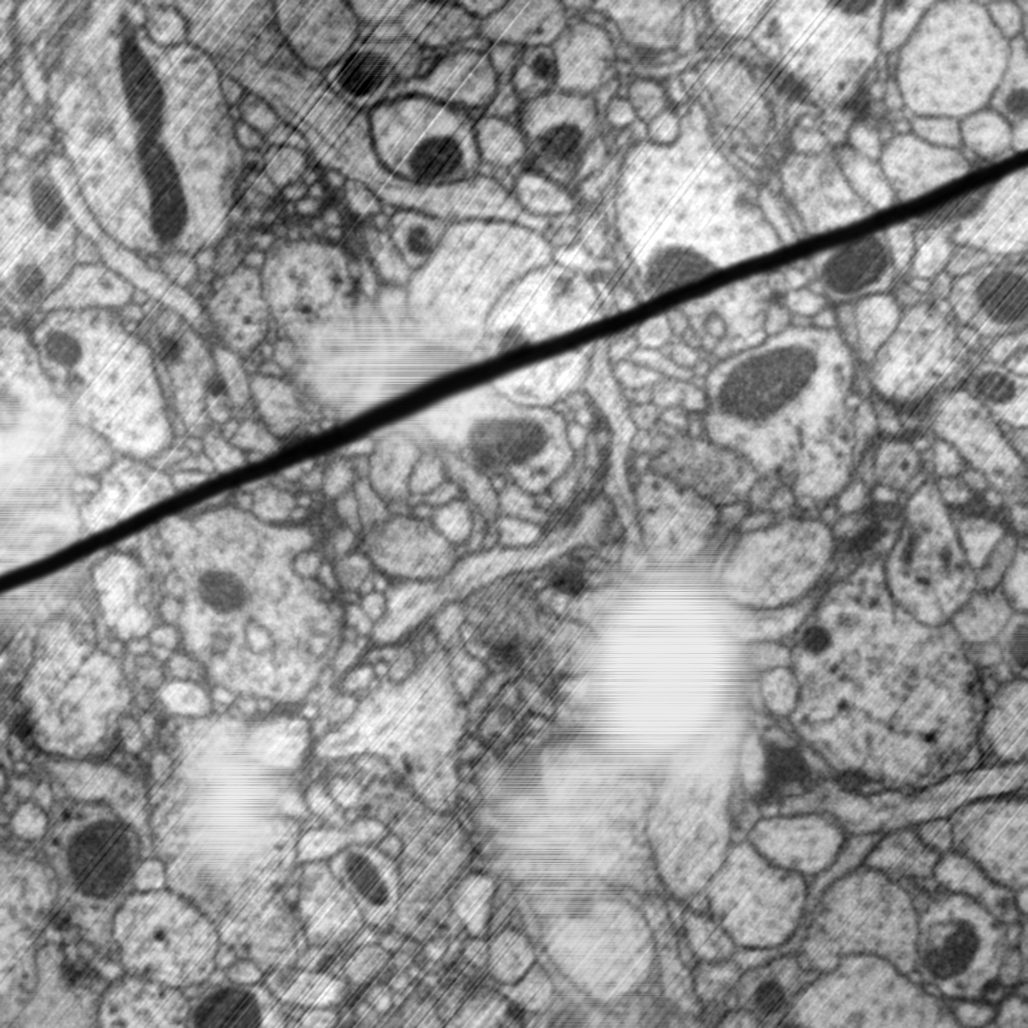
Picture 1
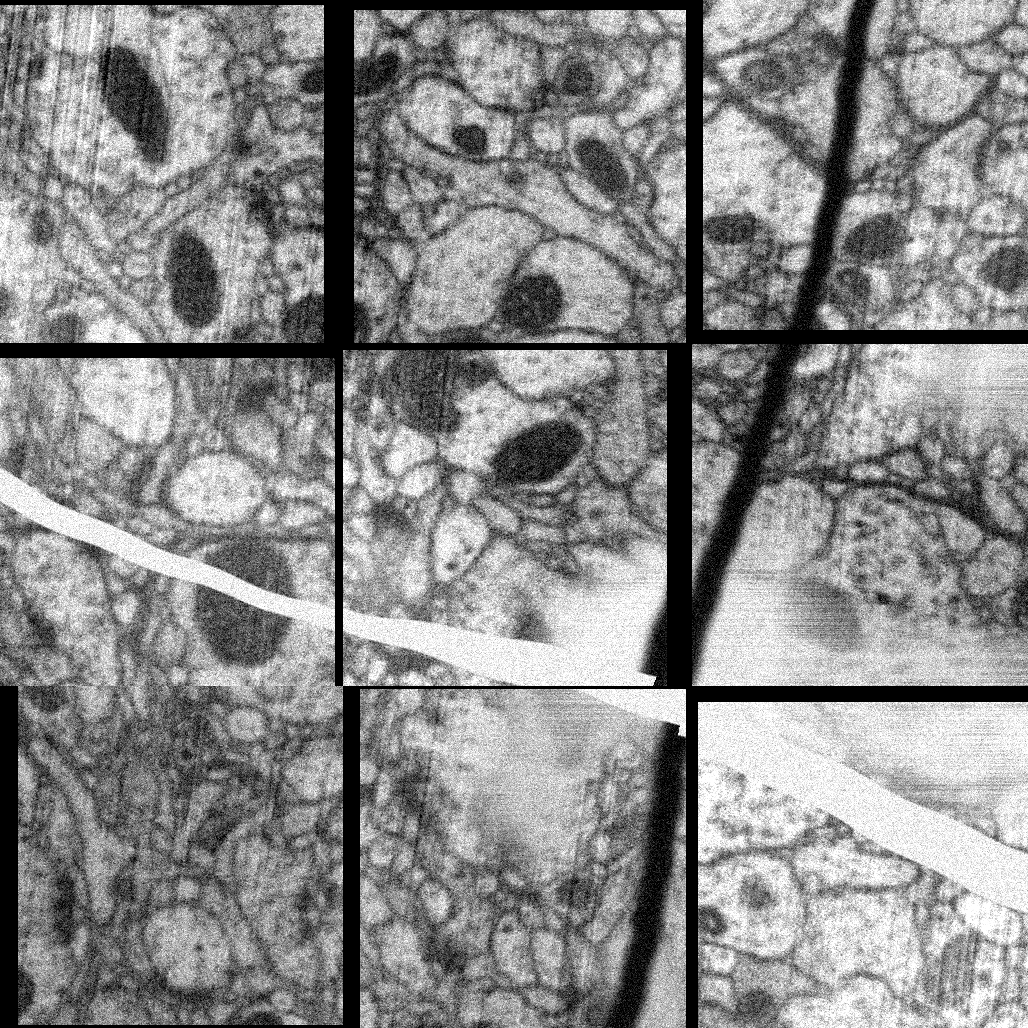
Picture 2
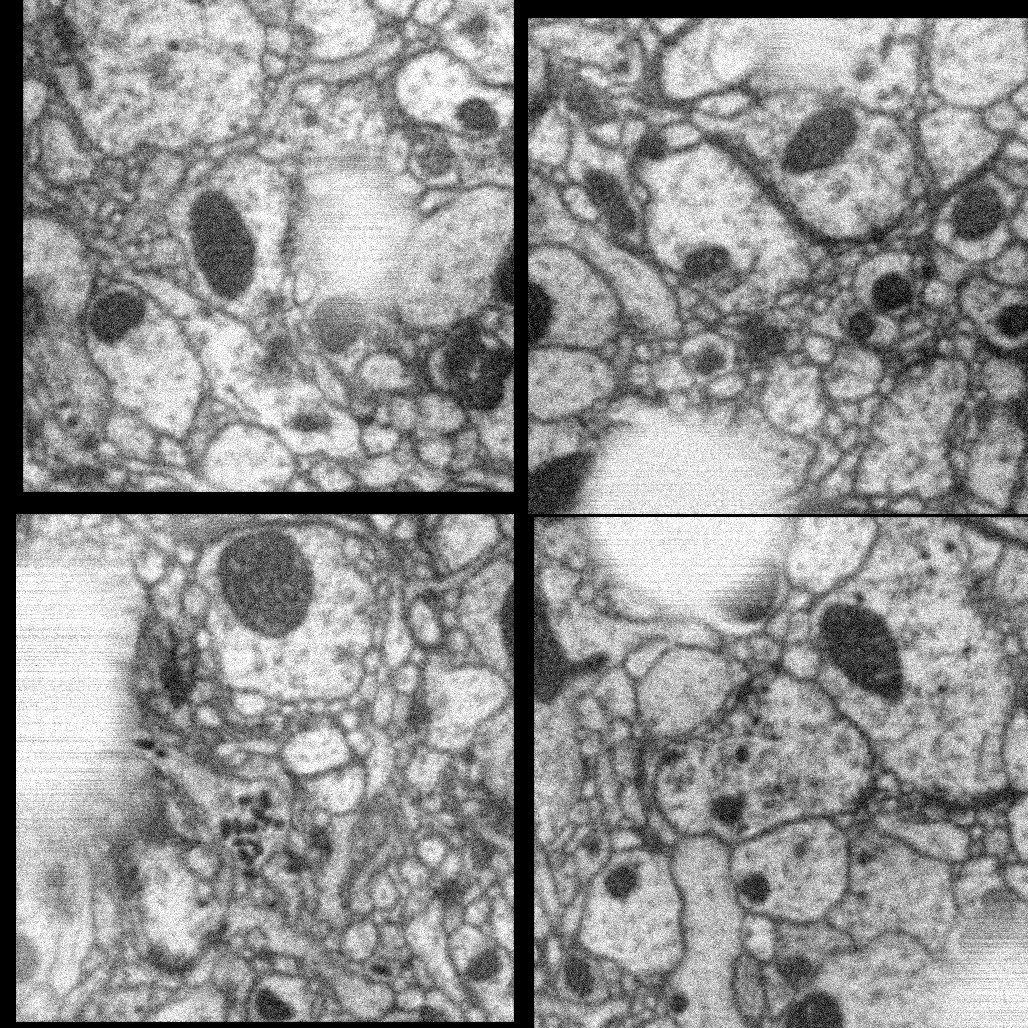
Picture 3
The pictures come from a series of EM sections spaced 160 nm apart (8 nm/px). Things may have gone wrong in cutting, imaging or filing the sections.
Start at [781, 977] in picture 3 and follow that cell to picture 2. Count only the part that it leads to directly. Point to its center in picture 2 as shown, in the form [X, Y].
[715, 989]

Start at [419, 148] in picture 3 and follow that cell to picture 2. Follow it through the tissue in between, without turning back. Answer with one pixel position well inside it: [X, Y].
[424, 185]

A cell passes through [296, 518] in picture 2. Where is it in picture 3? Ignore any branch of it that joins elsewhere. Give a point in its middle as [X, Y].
[332, 478]

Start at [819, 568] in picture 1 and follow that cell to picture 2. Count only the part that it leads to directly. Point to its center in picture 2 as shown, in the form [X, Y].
[783, 528]

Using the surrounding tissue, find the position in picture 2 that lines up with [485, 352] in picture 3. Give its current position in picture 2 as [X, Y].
[461, 365]

